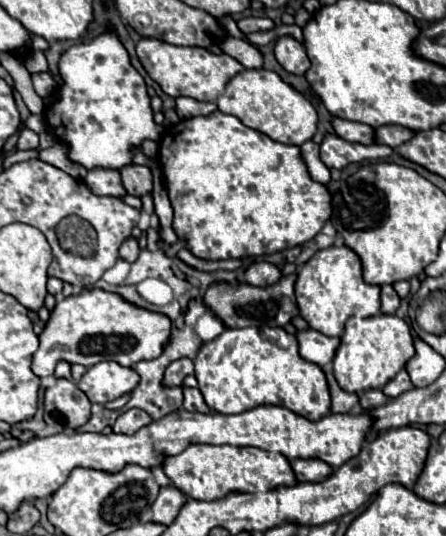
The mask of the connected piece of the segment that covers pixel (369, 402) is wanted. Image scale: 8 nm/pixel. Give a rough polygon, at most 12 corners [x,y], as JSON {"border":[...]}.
{"border":[[380,389],[360,393],[360,407],[374,409],[388,397]]}

